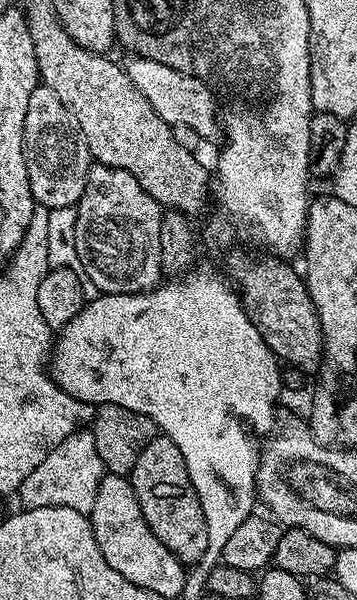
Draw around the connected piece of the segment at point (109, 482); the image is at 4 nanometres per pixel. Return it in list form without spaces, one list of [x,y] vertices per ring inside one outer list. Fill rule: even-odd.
[[[106,473],[97,489],[93,510],[88,514],[93,526],[96,549],[101,551],[107,564],[117,573],[131,574],[139,562],[152,562],[155,557],[155,539],[140,508],[138,491],[128,477]]]

